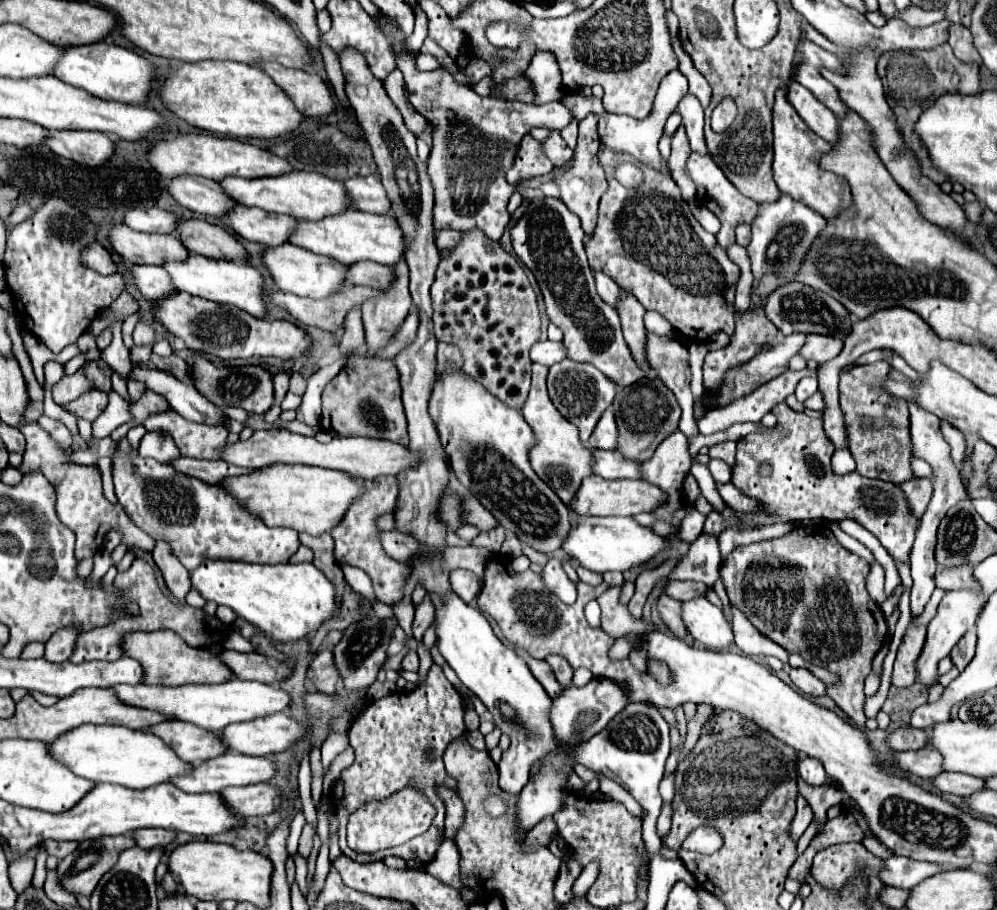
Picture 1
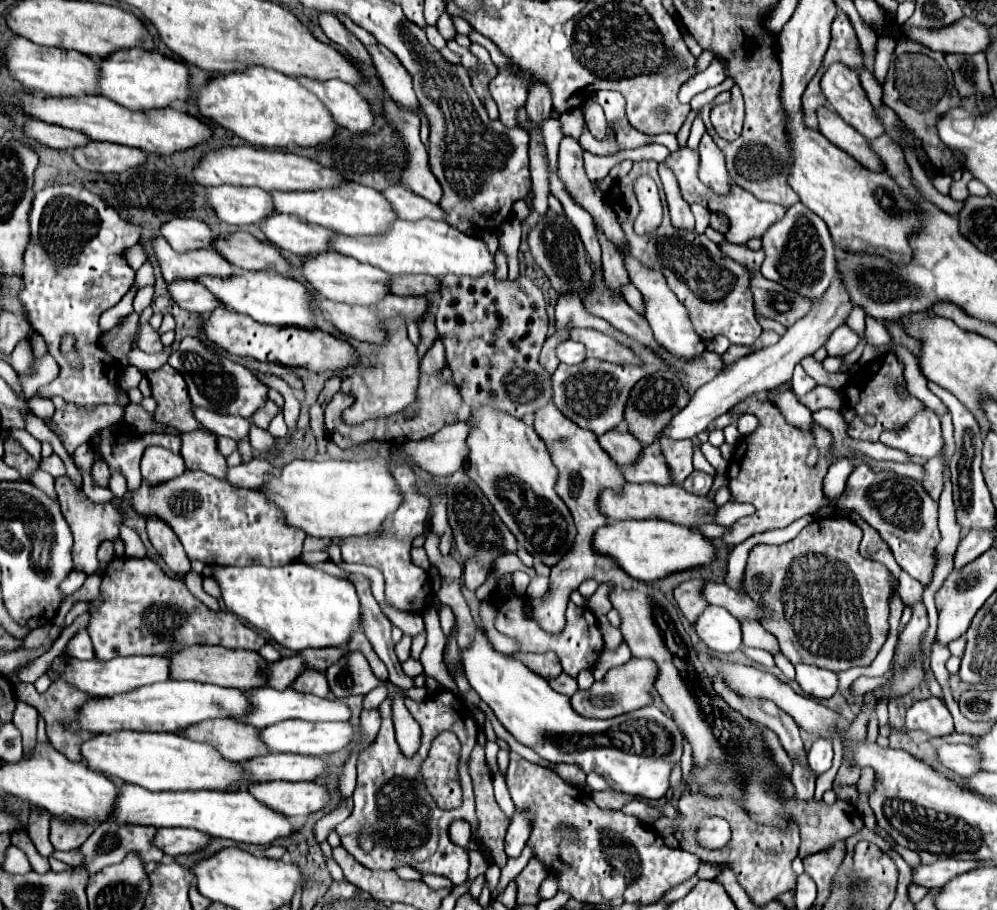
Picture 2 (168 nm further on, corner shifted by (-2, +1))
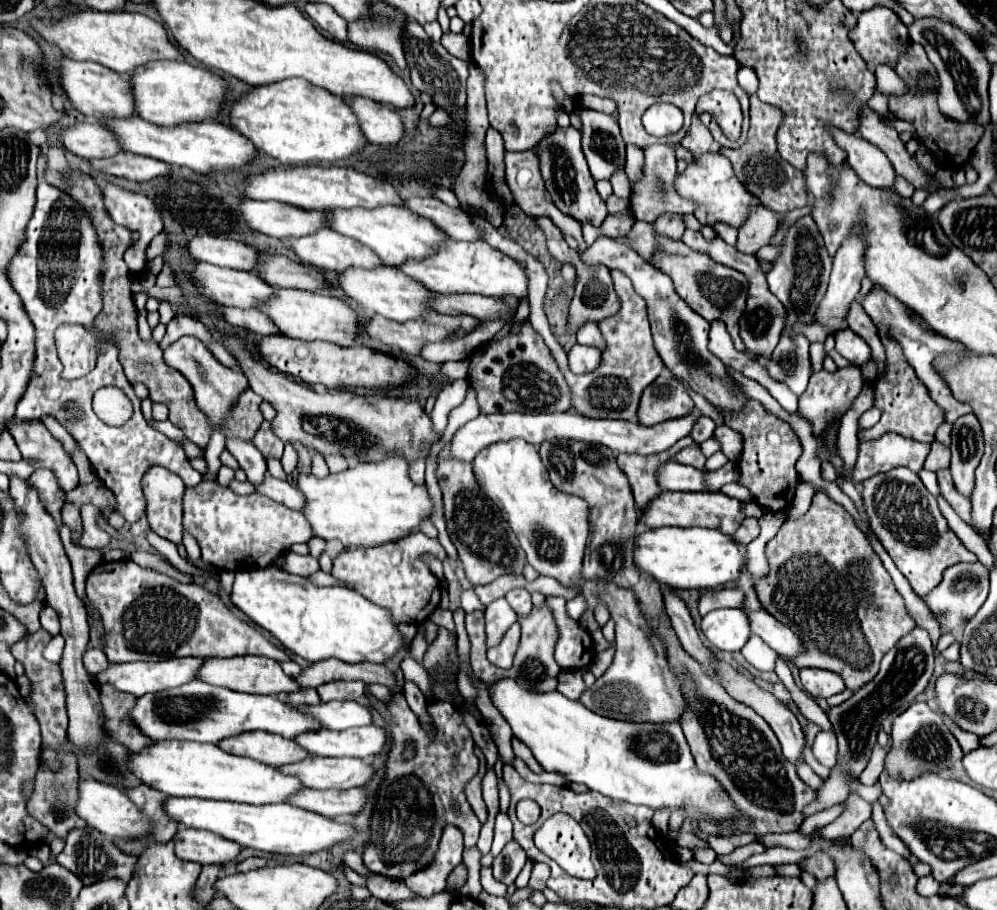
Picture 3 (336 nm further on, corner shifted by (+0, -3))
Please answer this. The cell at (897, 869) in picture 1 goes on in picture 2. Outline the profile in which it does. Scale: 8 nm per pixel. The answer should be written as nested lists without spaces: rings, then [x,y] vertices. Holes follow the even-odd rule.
[[[944,859],[944,861],[936,861],[932,865],[922,863],[922,865],[914,867],[912,873],[914,873],[914,883],[932,889],[932,887],[944,887],[952,877],[958,877],[960,873],[966,873],[978,865],[980,863],[976,863],[976,861]]]

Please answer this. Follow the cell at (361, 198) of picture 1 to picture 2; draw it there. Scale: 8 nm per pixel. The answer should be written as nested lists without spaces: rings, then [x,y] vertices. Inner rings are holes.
[[[402,185],[388,187],[384,191],[384,197],[392,203],[392,207],[400,215],[400,219],[408,219],[408,221],[420,221],[420,219],[446,221],[444,209],[440,209],[440,205],[434,205],[428,199],[414,195],[410,189],[406,189]]]

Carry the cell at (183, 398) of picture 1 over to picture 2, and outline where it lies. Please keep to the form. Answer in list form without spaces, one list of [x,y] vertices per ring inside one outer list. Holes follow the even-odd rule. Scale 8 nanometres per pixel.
[[[194,407],[194,415],[206,429],[214,431],[218,437],[230,437],[234,441],[248,439],[248,429],[250,429],[248,419],[220,415],[220,413],[212,413],[208,409],[200,409],[200,407]]]

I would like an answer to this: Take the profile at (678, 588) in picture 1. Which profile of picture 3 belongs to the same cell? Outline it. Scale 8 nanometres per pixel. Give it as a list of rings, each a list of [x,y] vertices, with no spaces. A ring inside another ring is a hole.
[[[742,607],[742,611],[746,613],[748,621],[750,621],[750,629],[754,635],[758,635],[764,643],[768,643],[778,655],[782,657],[794,657],[796,653],[802,651],[800,639],[780,621],[776,621],[766,609],[748,609]]]

